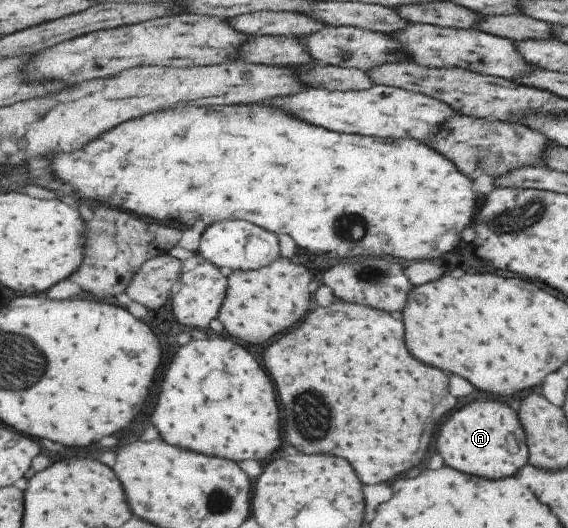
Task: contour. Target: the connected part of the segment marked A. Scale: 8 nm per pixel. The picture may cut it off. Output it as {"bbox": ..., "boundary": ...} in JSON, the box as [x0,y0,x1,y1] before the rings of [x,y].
{"bbox":[436,399,531,479],"boundary":[[[500,399],[474,401],[462,407],[440,427],[436,447],[446,459],[446,465],[488,479],[502,479],[518,473],[518,469],[529,464],[531,456],[519,413]]]}

